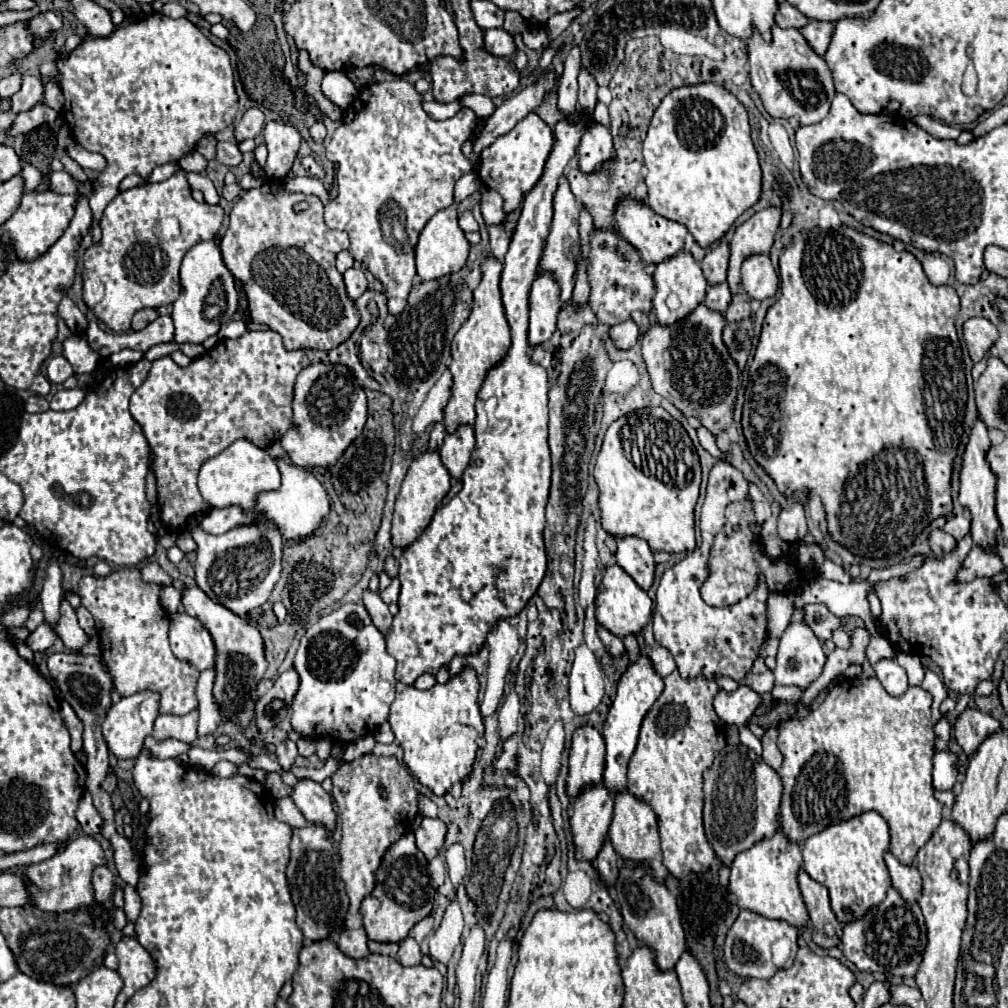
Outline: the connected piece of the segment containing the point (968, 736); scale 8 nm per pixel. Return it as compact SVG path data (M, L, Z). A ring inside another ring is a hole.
M966 708L954 724L956 740L966 756L972 756L978 750L980 742L984 742L990 734L996 734L1000 730L1002 724L990 714L980 712L978 708Z

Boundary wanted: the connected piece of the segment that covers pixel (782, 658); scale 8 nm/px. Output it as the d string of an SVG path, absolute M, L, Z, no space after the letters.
M790 624L780 638L780 648L776 654L776 684L798 686L806 690L822 672L826 656L822 642L804 624Z

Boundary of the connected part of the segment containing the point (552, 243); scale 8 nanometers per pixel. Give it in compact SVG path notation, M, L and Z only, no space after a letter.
M560 178L556 196L554 196L554 220L550 228L550 236L546 240L540 264L538 264L538 274L548 272L560 286L560 302L568 304L572 298L572 288L574 288L574 272L576 272L576 256L580 254L580 240L578 240L578 214L580 208L568 188L568 180Z

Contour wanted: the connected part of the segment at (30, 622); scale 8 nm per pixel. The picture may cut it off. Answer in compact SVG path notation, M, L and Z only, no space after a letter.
M40 606L36 608L36 610L32 610L30 615L28 616L28 620L26 620L26 624L24 624L24 628L26 628L29 632L34 631L40 624L44 621L44 614Z

